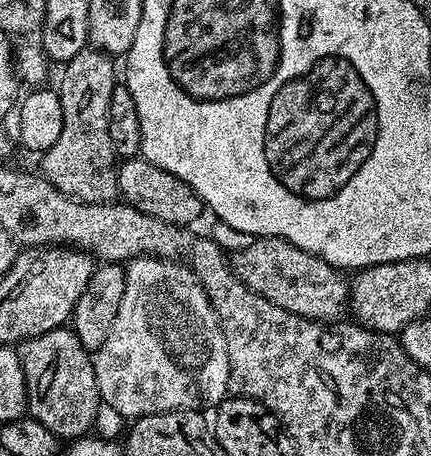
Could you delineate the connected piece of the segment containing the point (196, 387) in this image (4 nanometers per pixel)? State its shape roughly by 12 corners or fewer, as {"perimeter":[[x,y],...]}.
{"perimeter":[[134,257],[102,402],[128,419],[229,393],[221,324],[188,264]]}

